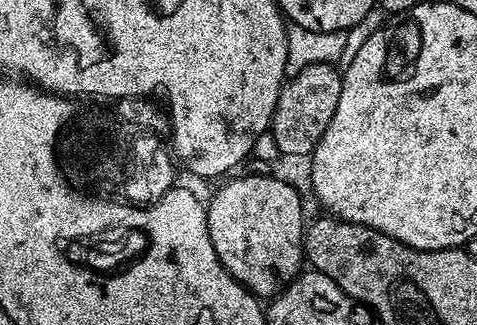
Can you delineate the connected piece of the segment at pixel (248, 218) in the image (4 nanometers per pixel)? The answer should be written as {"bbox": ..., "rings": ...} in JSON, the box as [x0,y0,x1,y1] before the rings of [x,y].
{"bbox":[205,174,307,298],"rings":[[[245,174],[245,176],[239,177],[238,180],[228,180],[229,179],[226,179],[224,181],[226,184],[223,185],[213,197],[208,197],[207,200],[205,213],[207,214],[209,233],[211,234],[211,246],[215,246],[215,254],[219,254],[219,262],[223,262],[225,269],[229,271],[244,288],[249,289],[249,291],[258,298],[272,298],[276,296],[282,288],[288,286],[289,283],[299,275],[303,268],[303,237],[307,227],[307,220],[306,217],[301,217],[301,196],[287,181],[280,180],[275,174]]]}

